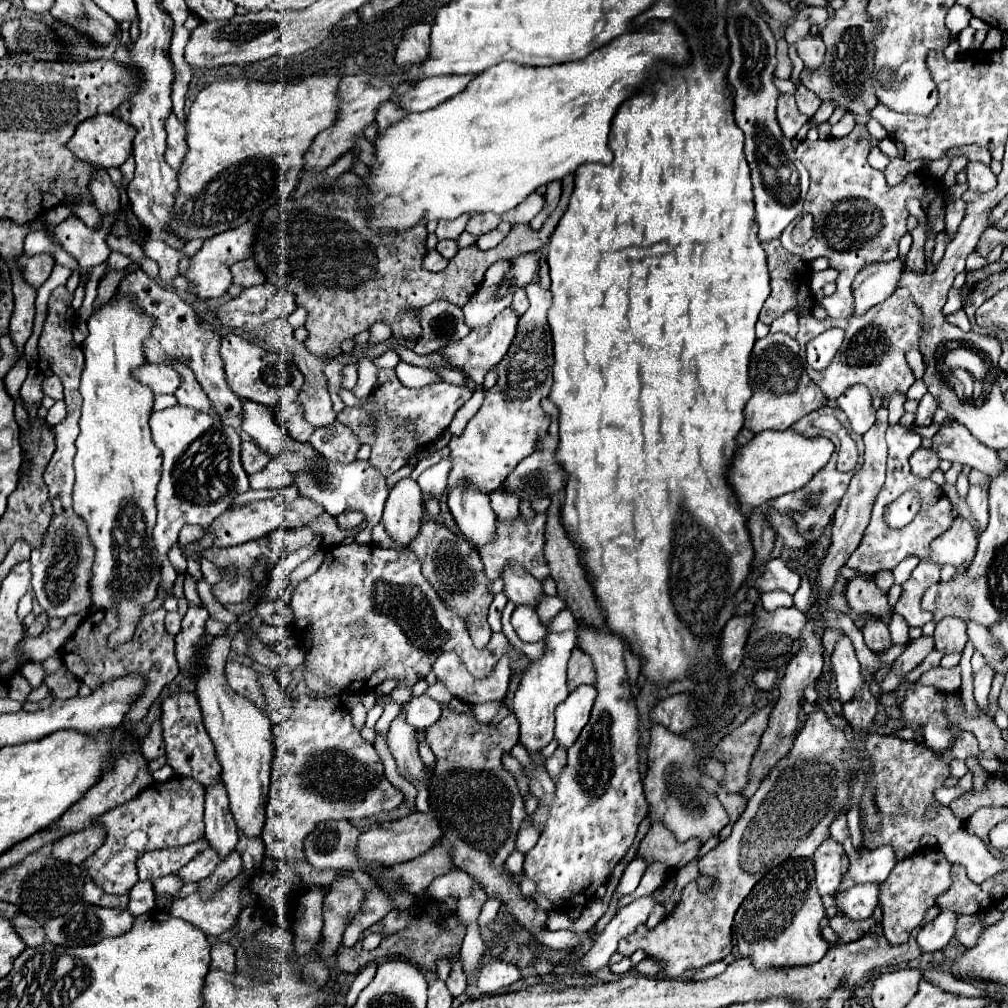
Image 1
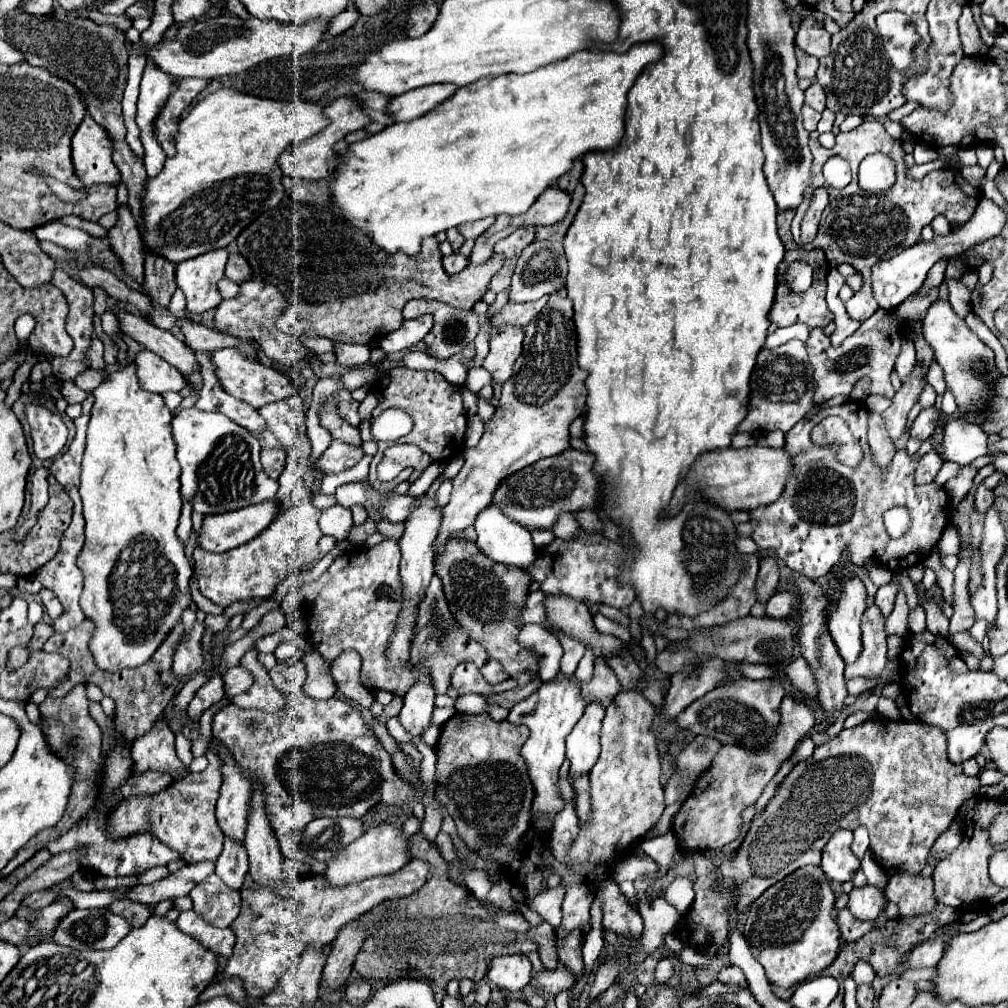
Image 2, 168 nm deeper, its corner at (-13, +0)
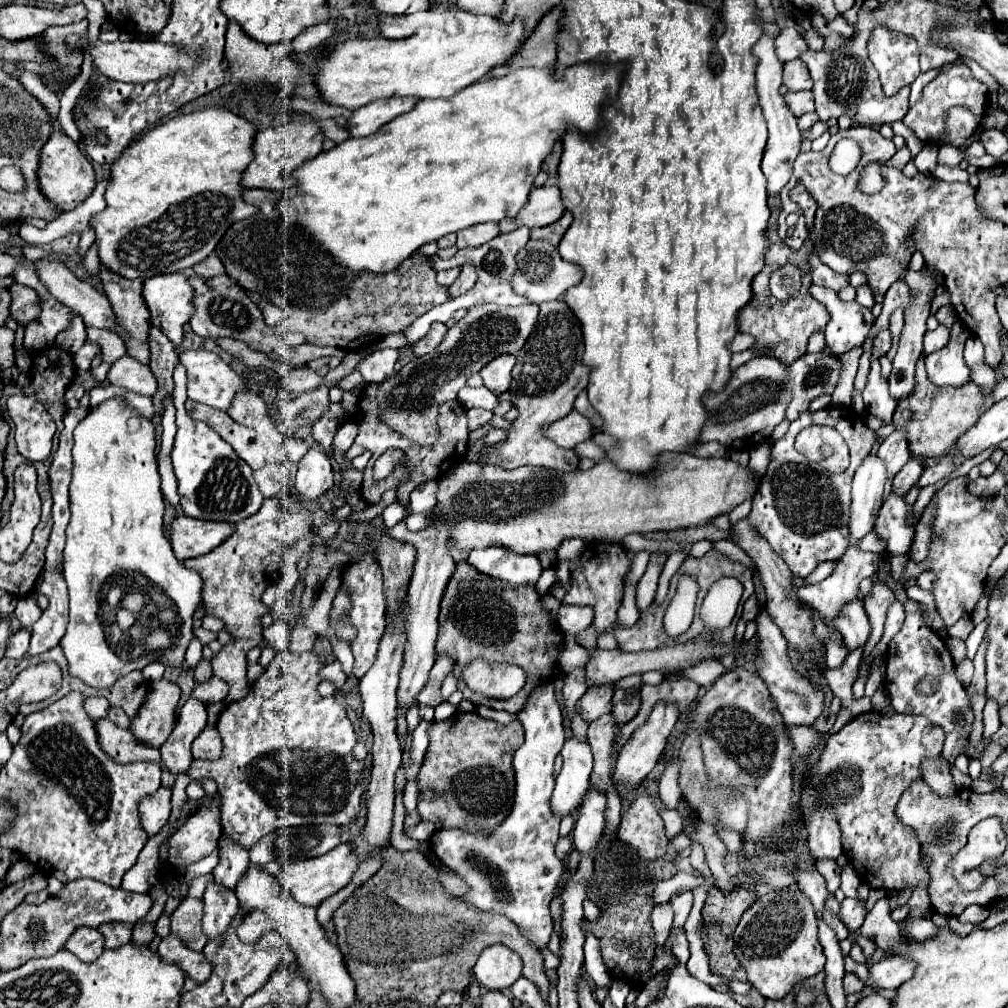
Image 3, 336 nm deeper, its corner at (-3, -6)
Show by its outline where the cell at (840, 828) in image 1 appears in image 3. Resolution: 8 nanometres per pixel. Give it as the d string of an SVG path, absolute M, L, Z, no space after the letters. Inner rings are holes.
M847 865L845 869L843 869L843 873L841 873L841 891L845 893L845 897L855 897L855 899L859 899L861 903L865 903L865 899L861 899L859 897L859 891L857 891L857 887L859 887L859 877L855 875L855 869L851 867L851 865Z

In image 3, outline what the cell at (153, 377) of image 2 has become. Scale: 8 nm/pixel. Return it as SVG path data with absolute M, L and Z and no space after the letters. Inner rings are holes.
M125 355L123 359L119 359L111 365L111 369L107 373L107 381L111 385L125 387L139 395L153 395L157 391L157 381L155 381L151 369L135 359L131 359L129 355Z

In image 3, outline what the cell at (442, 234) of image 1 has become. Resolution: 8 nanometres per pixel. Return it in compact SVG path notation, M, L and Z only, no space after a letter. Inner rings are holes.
M481 223L475 227L467 227L457 233L457 247L459 249L479 247L497 235L499 235L499 223Z

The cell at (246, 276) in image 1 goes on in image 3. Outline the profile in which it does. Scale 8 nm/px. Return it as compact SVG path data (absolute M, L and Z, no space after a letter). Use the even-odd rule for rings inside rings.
M211 253L207 259L203 259L201 263L197 263L193 267L193 271L199 275L199 277L217 277L217 275L223 275L223 263L219 263L219 257L215 253Z

